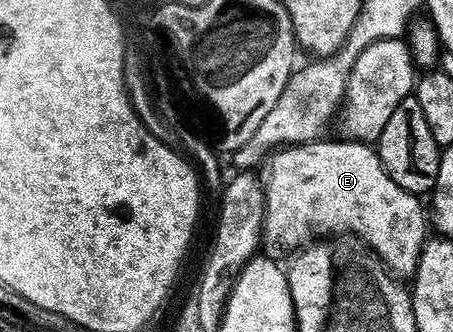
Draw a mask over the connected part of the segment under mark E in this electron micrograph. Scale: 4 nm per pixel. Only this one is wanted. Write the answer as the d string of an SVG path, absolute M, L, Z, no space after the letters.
M330 139L283 146L265 157L260 171L264 193L261 251L281 261L311 239L310 224L319 224L326 231L323 233L335 237L349 234L361 240L395 276L413 277L428 239L428 216L422 213L421 199L392 182L369 143Z

